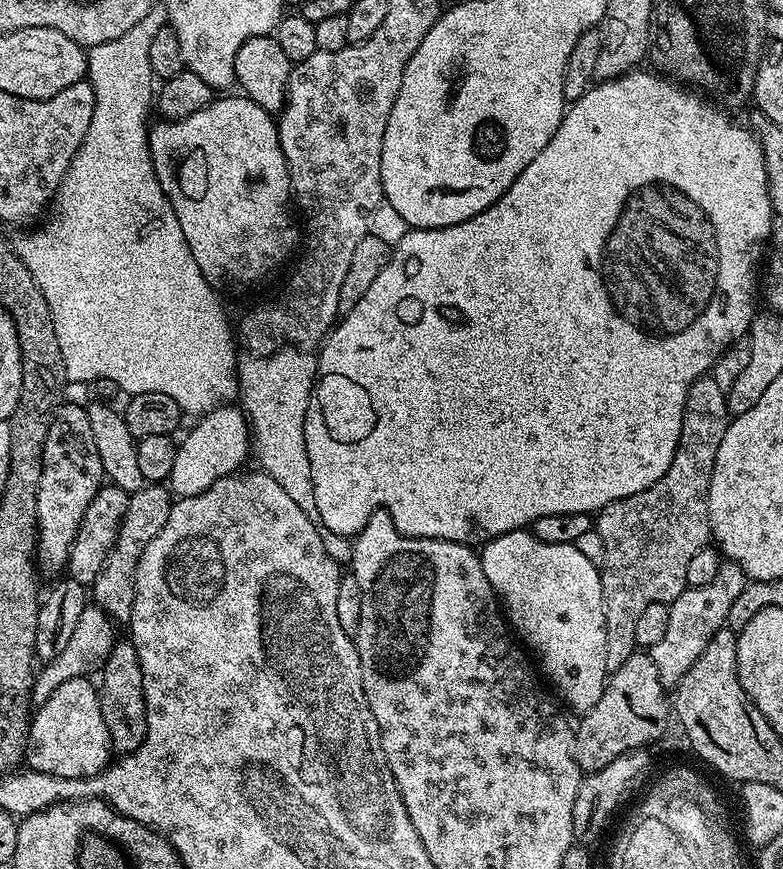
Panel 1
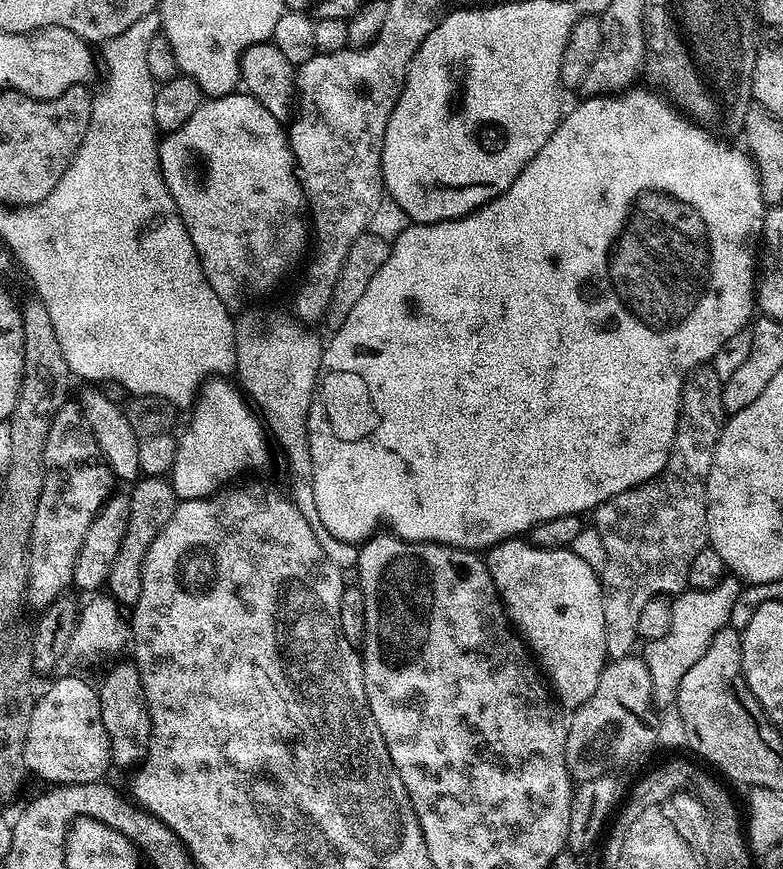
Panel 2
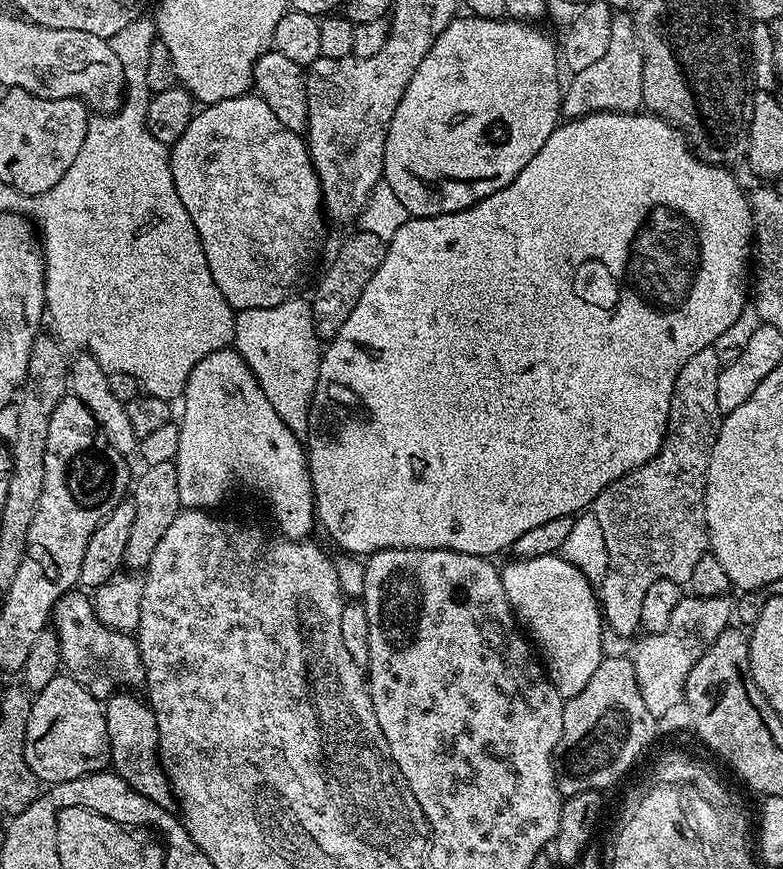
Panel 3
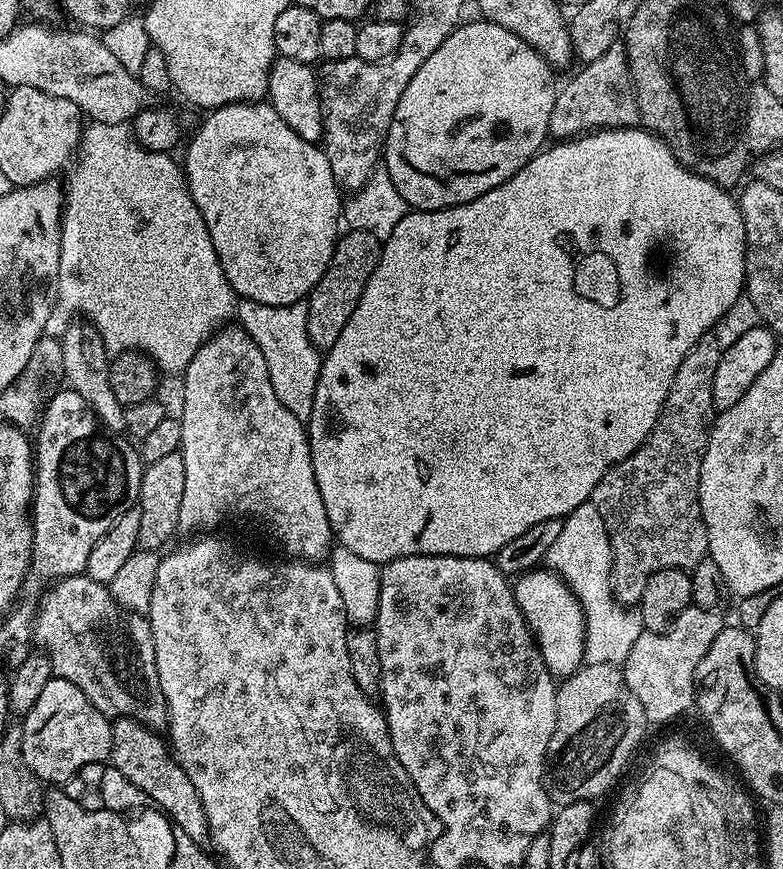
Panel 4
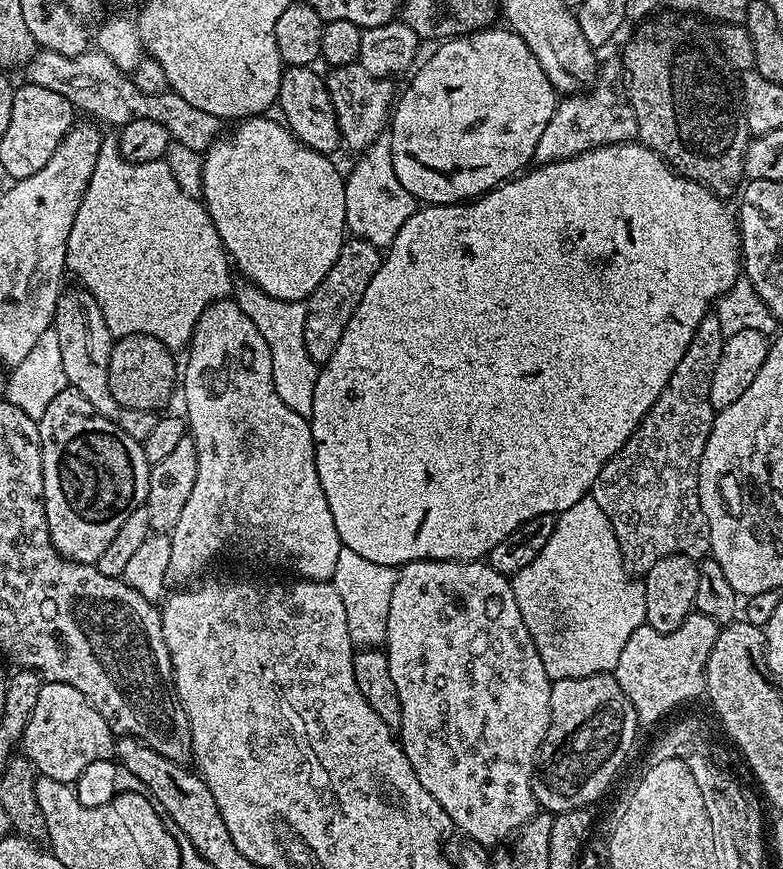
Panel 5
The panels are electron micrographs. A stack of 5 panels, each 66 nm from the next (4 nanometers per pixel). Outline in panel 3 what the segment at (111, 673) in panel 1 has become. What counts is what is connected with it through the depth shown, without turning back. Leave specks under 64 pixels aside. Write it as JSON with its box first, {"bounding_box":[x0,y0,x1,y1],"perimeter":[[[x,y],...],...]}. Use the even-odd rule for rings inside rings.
{"bounding_box":[104,690,174,809],"perimeter":[[[121,690],[108,697],[104,704],[104,717],[111,771],[117,772],[127,784],[134,786],[138,794],[150,797],[158,806],[171,809],[174,804],[172,783],[160,764],[158,722],[152,709],[141,697],[139,700],[131,691]]]}

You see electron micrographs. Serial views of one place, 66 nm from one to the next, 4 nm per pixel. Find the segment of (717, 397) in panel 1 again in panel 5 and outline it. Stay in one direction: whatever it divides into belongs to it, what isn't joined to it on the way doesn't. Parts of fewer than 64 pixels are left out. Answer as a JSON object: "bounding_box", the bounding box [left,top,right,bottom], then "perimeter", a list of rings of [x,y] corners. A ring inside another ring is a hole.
{"bounding_box":[590,314,725,573],"perimeter":[[[715,314],[704,316],[702,322],[698,322],[698,330],[694,330],[694,338],[690,346],[686,346],[682,362],[674,366],[670,382],[666,382],[662,394],[658,394],[658,402],[650,406],[650,410],[644,415],[644,420],[634,430],[631,438],[623,444],[619,452],[609,458],[606,466],[602,466],[598,478],[594,478],[590,498],[598,502],[598,506],[602,506],[602,514],[610,518],[629,573],[648,572],[650,566],[658,562],[658,558],[666,558],[670,554],[682,554],[693,558],[709,555],[710,530],[700,505],[698,470],[702,462],[702,450],[706,450],[706,438],[710,438],[714,415],[710,402],[710,382],[714,378],[714,366],[718,366],[718,358],[722,358],[725,339],[724,331],[720,329]]]}

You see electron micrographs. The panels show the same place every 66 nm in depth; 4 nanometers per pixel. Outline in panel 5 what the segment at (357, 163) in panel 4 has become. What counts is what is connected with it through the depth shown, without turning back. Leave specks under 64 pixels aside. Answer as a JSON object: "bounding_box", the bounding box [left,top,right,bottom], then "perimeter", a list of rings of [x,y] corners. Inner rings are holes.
{"bounding_box":[326,62,394,153],"perimeter":[[[358,62],[333,68],[327,73],[326,87],[330,94],[330,102],[334,102],[334,114],[338,118],[340,139],[345,149],[363,153],[372,147],[374,141],[381,139],[394,107],[392,84],[391,79],[370,74]]]}

